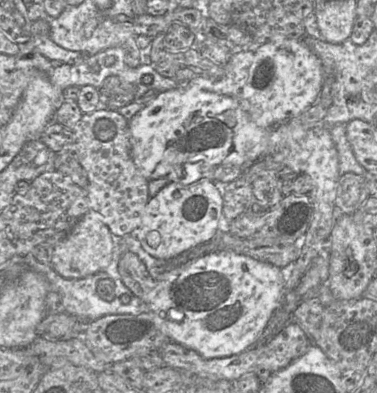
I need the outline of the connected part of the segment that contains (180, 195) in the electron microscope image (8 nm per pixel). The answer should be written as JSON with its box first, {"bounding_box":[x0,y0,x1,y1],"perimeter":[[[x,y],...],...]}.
{"bounding_box":[130,181,223,260],"perimeter":[[[214,181],[192,185],[171,182],[149,199],[140,226],[130,235],[140,241],[142,248],[150,256],[158,260],[174,260],[212,241],[219,234],[222,207],[223,197]]]}

